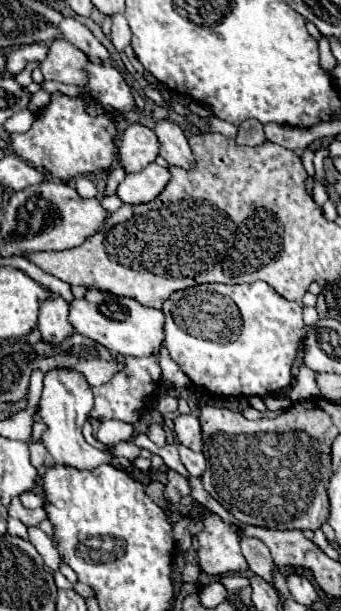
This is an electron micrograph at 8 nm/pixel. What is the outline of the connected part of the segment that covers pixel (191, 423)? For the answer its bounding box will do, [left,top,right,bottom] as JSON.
[174,414,204,452]

